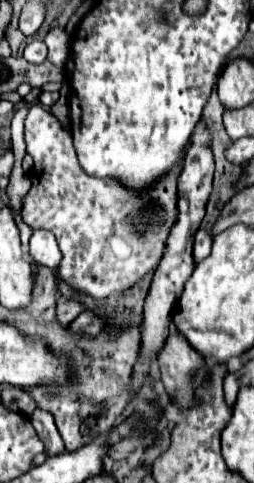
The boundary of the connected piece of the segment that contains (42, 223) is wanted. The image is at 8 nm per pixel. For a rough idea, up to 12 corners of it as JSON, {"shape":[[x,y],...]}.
{"shape":[[41,104],[21,218],[55,234],[57,268],[93,298],[155,270],[177,178],[145,198],[77,162]]}

